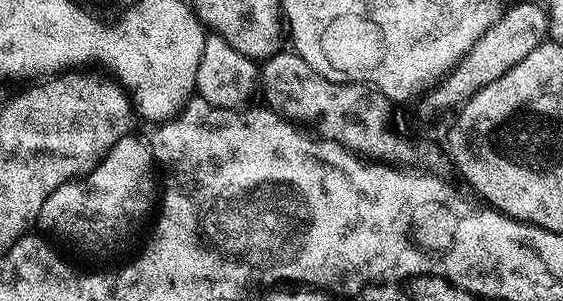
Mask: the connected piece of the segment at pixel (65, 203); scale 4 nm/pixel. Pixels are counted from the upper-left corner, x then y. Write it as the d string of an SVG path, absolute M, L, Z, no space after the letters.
M131 134L120 138L108 150L108 154L100 163L86 173L85 176L69 180L67 184L61 184L52 194L48 194L48 202L40 210L36 224L40 229L47 228L82 248L118 248L138 227L142 219L151 212L156 204L156 180L154 184L154 172L156 176L156 161L150 153L150 145L145 139L137 140L137 135Z

